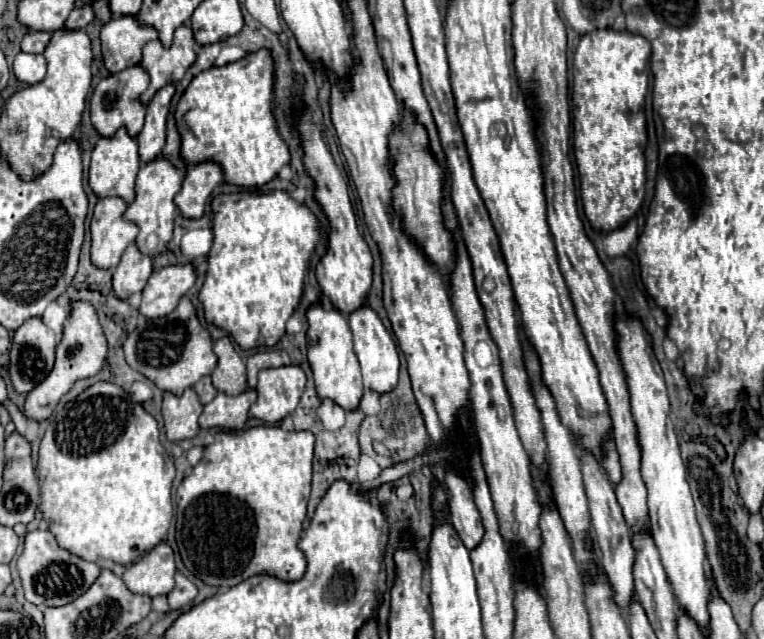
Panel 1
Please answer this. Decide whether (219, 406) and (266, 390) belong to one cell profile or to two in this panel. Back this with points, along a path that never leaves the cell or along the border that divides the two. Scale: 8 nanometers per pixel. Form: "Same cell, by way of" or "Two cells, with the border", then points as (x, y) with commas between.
Two cells, with the border (250, 417), (249, 408), (252, 408), (252, 405), (255, 403), (255, 400), (257, 400), (257, 391), (255, 389)

